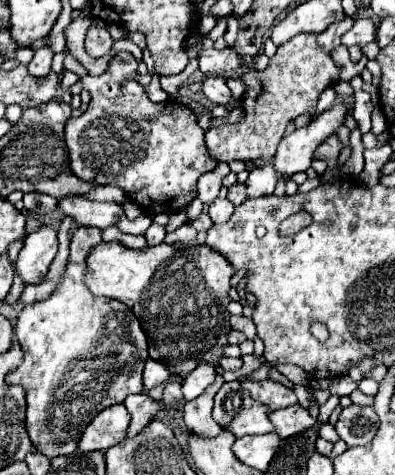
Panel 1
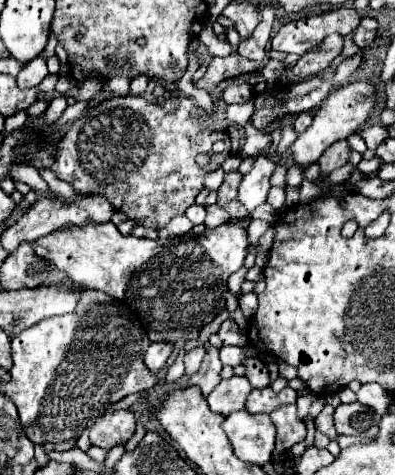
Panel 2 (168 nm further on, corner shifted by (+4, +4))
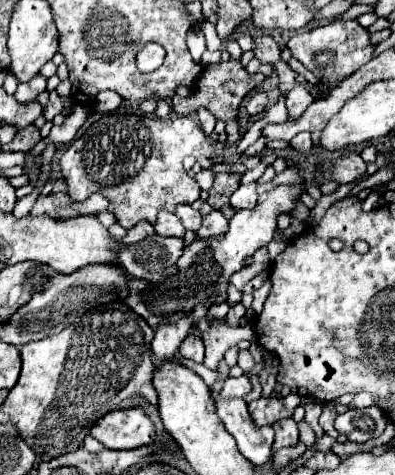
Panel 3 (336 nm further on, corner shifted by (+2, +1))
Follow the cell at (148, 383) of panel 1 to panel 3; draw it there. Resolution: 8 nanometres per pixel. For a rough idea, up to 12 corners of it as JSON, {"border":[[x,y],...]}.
{"border":[[191,320],[155,328],[151,350],[157,360],[173,358]]}

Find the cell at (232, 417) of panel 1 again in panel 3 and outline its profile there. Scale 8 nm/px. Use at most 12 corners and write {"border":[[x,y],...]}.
{"border":[[247,376],[227,378],[219,398],[245,398],[251,392]]}

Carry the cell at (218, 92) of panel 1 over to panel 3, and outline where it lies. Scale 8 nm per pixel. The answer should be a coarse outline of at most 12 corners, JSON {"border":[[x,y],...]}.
{"border":[[255,92],[247,102],[247,112],[257,116],[265,112],[267,96]]}

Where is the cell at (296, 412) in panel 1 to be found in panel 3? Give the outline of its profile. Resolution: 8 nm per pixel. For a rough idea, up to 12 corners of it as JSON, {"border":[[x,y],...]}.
{"border":[[293,418],[275,422],[273,452],[299,442]]}

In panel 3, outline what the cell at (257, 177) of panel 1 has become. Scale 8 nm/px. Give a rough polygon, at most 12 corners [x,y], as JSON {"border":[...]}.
{"border":[[257,182],[239,186],[231,196],[237,210],[257,204]]}

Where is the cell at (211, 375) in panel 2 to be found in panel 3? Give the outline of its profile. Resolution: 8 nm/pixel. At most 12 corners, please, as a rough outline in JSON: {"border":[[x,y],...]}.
{"border":[[207,318],[203,364],[217,370],[223,354],[239,340],[253,340],[253,324],[231,328]]}

